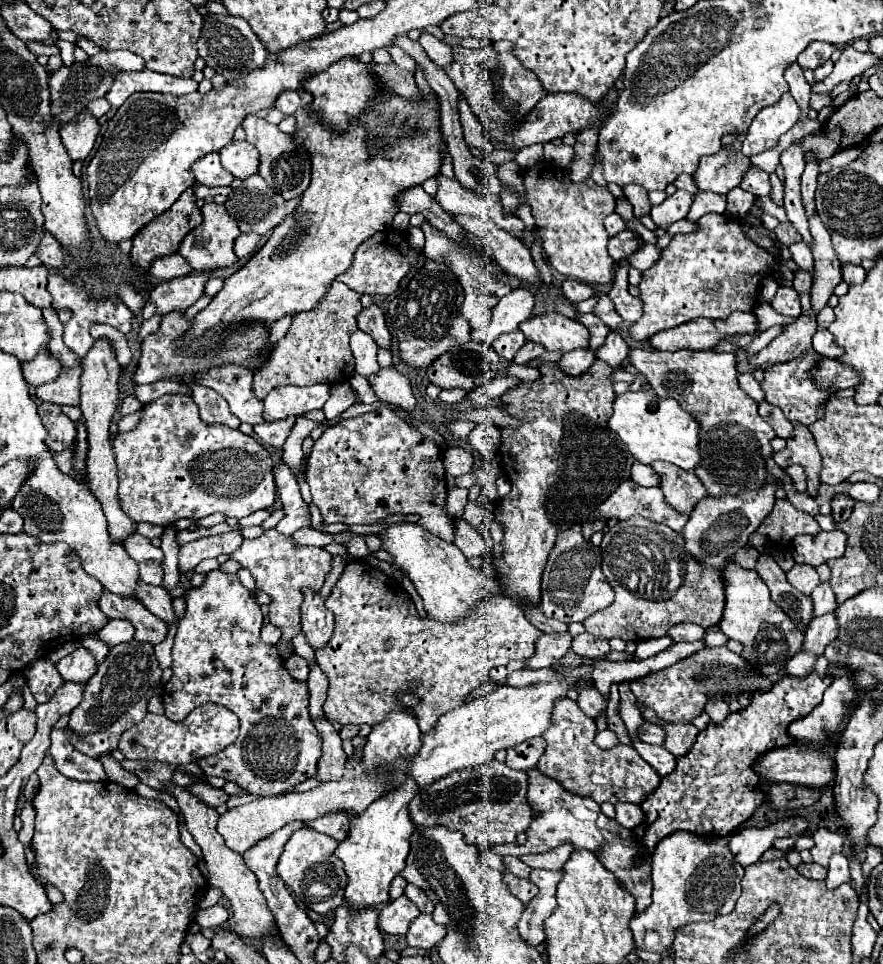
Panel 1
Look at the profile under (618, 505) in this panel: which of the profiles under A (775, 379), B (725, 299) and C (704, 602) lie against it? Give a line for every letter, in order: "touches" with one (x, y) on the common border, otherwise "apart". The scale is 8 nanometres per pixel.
A: apart
B: apart
C: touches (653, 521)

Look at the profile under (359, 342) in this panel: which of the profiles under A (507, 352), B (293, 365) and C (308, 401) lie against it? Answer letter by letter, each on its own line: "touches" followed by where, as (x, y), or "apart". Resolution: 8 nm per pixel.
A: apart
B: touches (351, 349)
C: apart

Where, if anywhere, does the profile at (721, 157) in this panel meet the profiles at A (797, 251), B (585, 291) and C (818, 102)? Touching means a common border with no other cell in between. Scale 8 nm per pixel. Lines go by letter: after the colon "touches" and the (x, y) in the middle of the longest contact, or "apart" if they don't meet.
A: apart
B: apart
C: apart

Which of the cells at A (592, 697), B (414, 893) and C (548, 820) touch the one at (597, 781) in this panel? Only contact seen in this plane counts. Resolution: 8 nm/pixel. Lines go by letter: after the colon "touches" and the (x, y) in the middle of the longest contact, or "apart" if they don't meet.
A: touches (584, 712)
B: apart
C: touches (570, 791)

